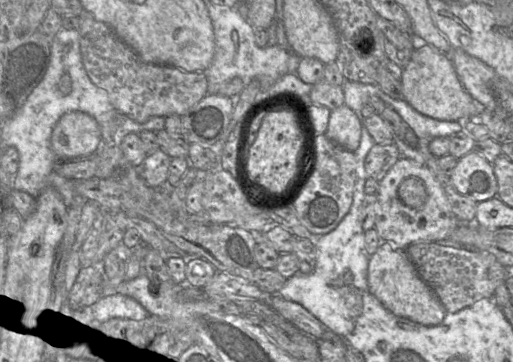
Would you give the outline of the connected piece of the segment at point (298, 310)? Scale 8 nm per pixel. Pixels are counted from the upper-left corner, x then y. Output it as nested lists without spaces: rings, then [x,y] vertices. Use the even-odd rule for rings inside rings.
[[[279,294],[270,297],[269,305],[301,332],[314,339],[320,339],[327,330],[320,320],[299,303],[286,300]]]

